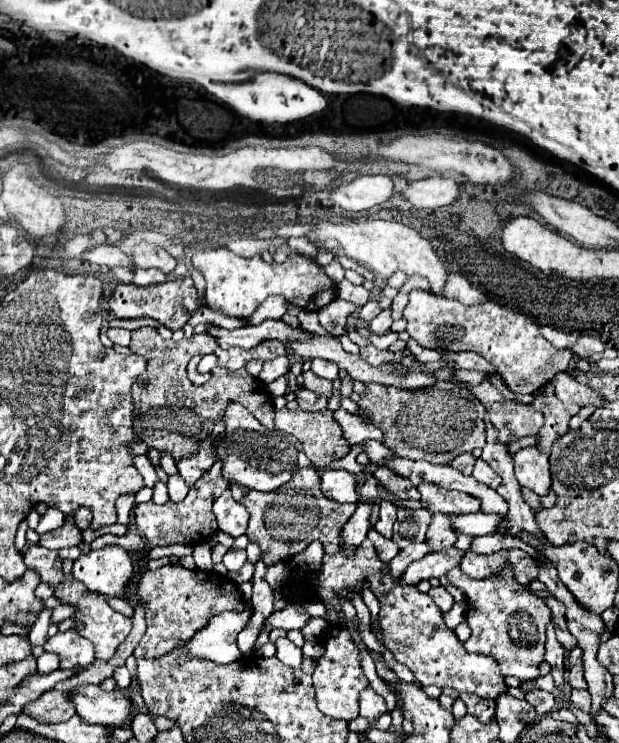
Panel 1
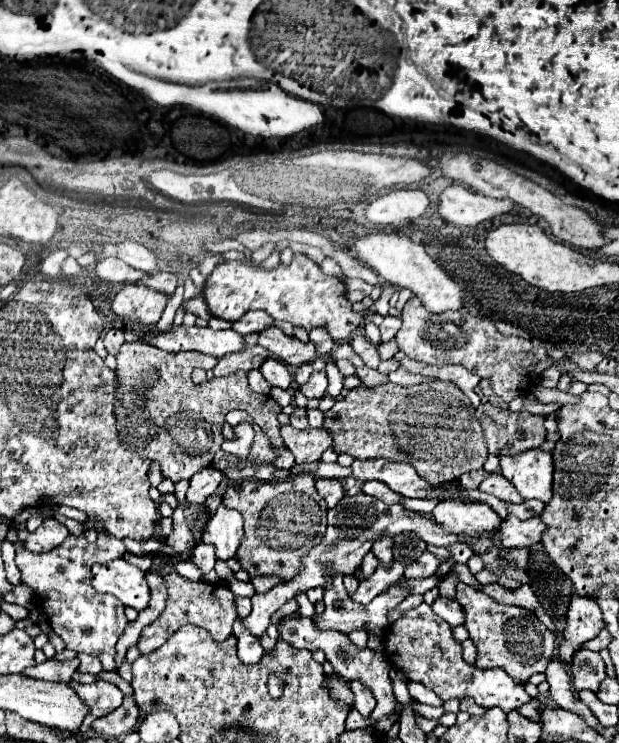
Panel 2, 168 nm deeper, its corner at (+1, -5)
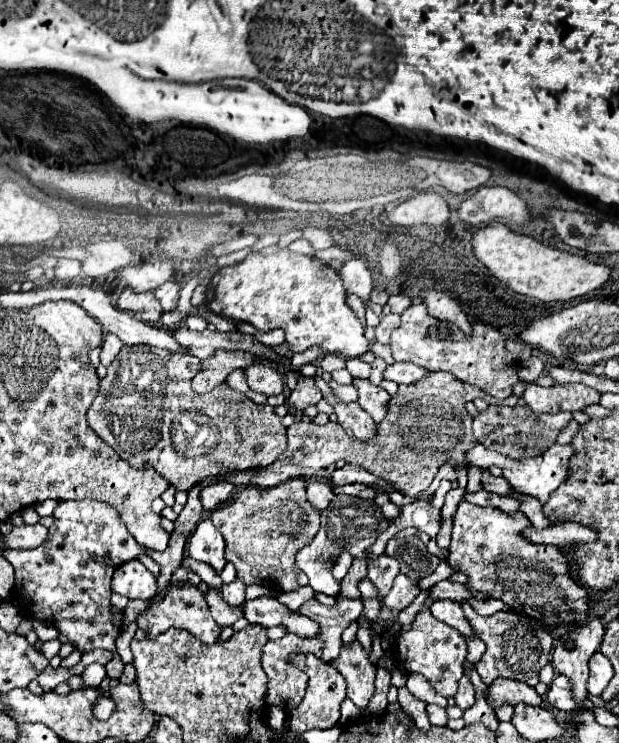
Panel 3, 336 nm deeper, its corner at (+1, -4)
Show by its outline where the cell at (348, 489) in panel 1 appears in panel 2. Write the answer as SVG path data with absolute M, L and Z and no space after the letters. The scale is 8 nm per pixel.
M319 478L319 480L317 480L317 492L325 498L325 502L327 502L329 508L335 508L337 502L345 496L343 484L341 484L339 480L333 480L333 478L331 478L331 480Z

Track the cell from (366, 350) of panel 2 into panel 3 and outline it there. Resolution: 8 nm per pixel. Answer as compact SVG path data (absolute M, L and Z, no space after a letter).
M351 359L351 361L347 361L347 369L349 369L349 373L353 375L353 379L367 379L371 373L371 365L363 361L359 361L359 359Z

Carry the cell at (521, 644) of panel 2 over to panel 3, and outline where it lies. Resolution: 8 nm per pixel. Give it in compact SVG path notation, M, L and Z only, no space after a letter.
M463 603L463 611L465 611L473 631L477 633L477 637L483 639L487 645L485 655L475 665L475 669L481 675L485 685L491 685L491 681L495 681L497 677L507 677L507 679L525 683L531 677L537 677L539 671L551 661L549 653L553 647L553 637L539 621L523 617L515 611L497 611L491 617L481 617L467 603Z

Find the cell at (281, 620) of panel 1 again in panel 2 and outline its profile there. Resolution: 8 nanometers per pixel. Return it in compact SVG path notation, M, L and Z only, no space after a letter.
M333 576L333 588L325 590L323 602L325 602L325 610L319 616L311 616L311 620L315 622L315 626L319 626L319 630L339 630L343 634L351 634L353 630L365 630L369 634L375 636L383 636L389 628L389 620L387 620L387 612L393 610L397 604L401 604L407 596L411 594L409 588L403 588L399 584L395 584L395 588L391 586L389 590L385 590L383 594L379 594L379 598L375 598L373 602L369 602L367 606L359 606L357 602L351 602L347 590L343 588L343 578Z

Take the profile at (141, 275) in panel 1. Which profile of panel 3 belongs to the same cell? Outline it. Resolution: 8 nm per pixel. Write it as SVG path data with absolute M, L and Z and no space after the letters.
M169 281L169 283L165 283L163 287L159 287L159 289L155 291L155 295L157 295L157 299L161 301L161 305L163 305L165 311L175 311L177 301L179 301L179 289L181 289L179 283Z

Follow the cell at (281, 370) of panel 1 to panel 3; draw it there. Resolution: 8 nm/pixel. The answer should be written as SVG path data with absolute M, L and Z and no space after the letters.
M255 363L245 369L245 375L251 391L263 393L263 395L279 395L281 391L285 391L285 375L281 375L271 367Z

